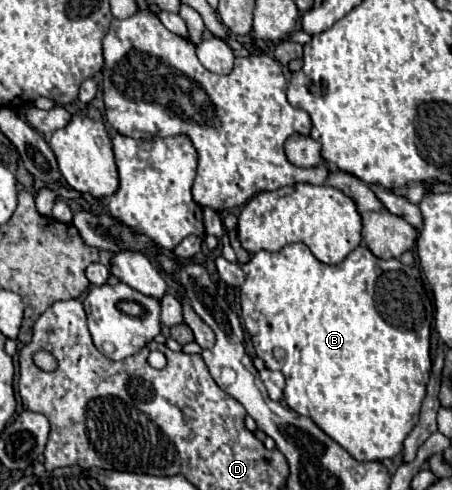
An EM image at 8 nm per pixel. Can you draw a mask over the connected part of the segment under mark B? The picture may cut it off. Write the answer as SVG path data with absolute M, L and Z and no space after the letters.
M286 244L278 252L256 252L250 254L248 262L238 262L240 268L246 274L246 282L240 286L240 304L242 304L242 318L244 318L244 328L252 340L252 346L256 350L256 356L264 360L266 368L272 370L272 365L282 365L280 372L286 378L286 388L284 388L284 398L286 404L306 416L312 418L330 438L334 438L344 450L348 450L356 460L360 462L370 462L370 460L386 460L394 458L396 454L402 452L404 438L410 434L410 430L418 424L418 414L422 400L426 396L426 382L430 374L430 324L434 318L432 304L426 296L422 276L418 268L404 266L400 260L380 260L376 258L366 246L358 246L354 252L350 252L344 262L340 264L324 264L316 260L306 244Z

